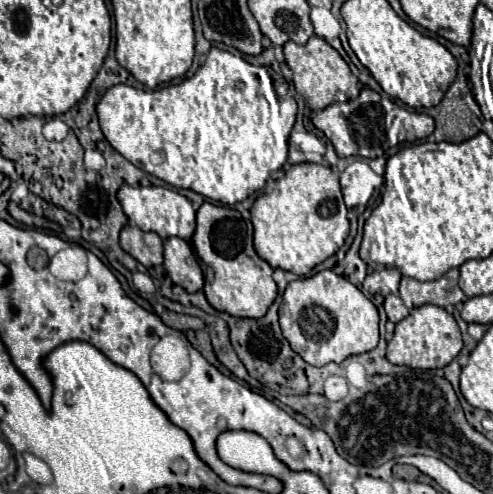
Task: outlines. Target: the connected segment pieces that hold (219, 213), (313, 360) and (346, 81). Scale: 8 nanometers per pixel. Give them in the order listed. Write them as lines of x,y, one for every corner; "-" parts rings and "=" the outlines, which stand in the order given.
204,201
196,211
196,231
190,243
200,259
204,273
202,291
210,305
232,317
264,317
278,289
272,279
272,267
254,251
252,225
236,209
=
320,271
312,277
296,279
292,281
286,291
280,305
280,327
284,337
290,341
292,349
310,365
322,367
326,363
342,363
350,355
360,355
378,345
378,309
372,305
372,301
354,287
348,279
342,275
336,275
334,271
=
312,35
306,45
296,45
294,41
284,43
284,57
286,57
286,65
294,73
292,81
294,81
296,91
306,99
306,103
314,111
322,111
332,103
348,101
356,97
360,91
360,83
350,73
348,63
340,57
340,53
334,47
330,47
324,39
316,35

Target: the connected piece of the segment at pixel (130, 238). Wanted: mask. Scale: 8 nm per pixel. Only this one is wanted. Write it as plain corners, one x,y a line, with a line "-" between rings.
126,225
120,231
120,247
144,267
162,265
162,239
156,233
144,233
136,225

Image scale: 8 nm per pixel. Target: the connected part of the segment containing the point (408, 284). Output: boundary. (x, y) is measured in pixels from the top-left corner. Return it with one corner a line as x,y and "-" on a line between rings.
450,269
440,279
426,281
426,283
410,277
402,277
400,299
409,310
412,310
426,303
438,307
450,307
466,301
466,295
458,287
458,269

